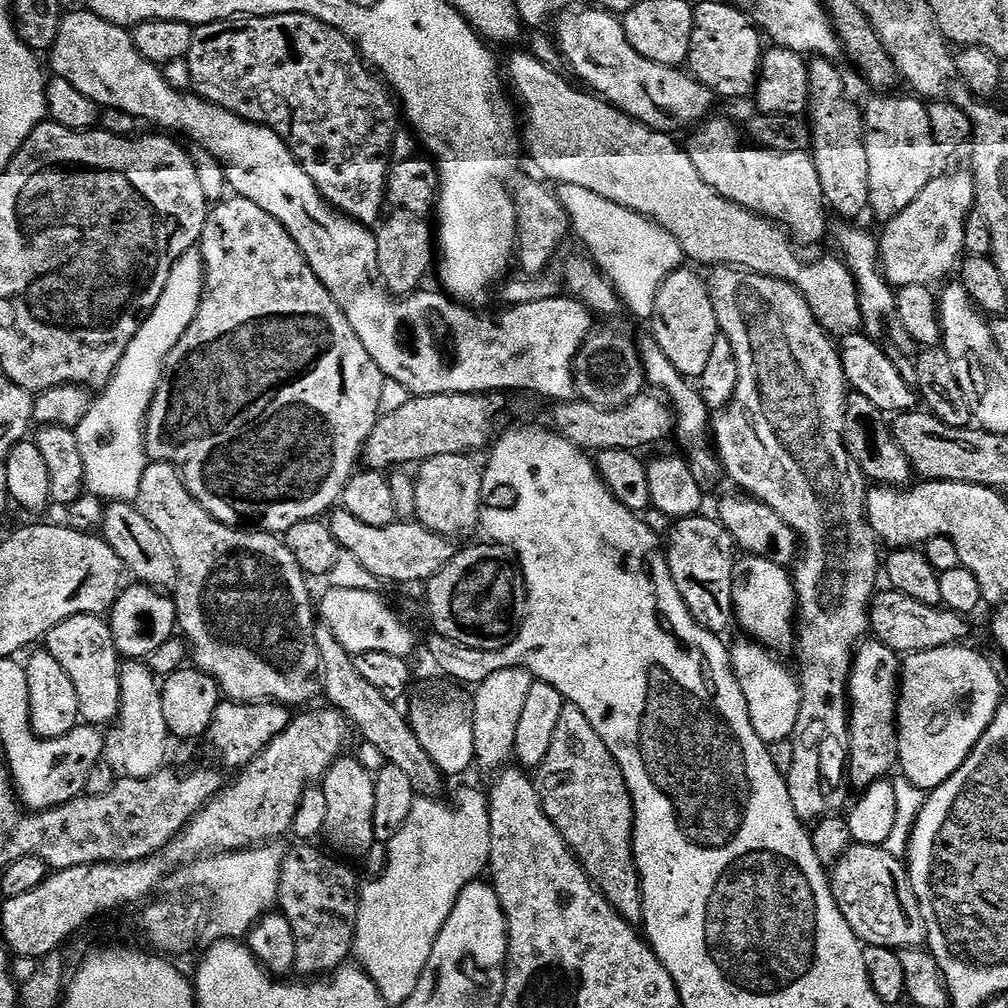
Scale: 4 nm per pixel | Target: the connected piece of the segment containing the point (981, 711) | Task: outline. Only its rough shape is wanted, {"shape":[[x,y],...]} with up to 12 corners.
{"shape":[[905,655],[898,768],[942,786],[1000,707],[988,656]]}

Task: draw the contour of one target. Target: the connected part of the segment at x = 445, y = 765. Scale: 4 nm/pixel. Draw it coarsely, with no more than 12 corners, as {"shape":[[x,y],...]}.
{"shape":[[444,684],[411,697],[408,721],[445,777],[475,763],[472,709]]}

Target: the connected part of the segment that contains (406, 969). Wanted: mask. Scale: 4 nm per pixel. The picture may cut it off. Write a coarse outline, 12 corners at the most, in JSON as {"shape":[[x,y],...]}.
{"shape":[[476,788],[414,800],[360,888],[354,960],[414,994],[458,894],[488,867]]}

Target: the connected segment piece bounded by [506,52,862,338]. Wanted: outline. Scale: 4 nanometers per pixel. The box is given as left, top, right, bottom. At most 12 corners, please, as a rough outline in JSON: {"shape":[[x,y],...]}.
{"shape":[[538,57],[509,58],[539,175],[666,230],[693,265],[793,284],[861,331],[835,255],[722,198],[687,151]]}

